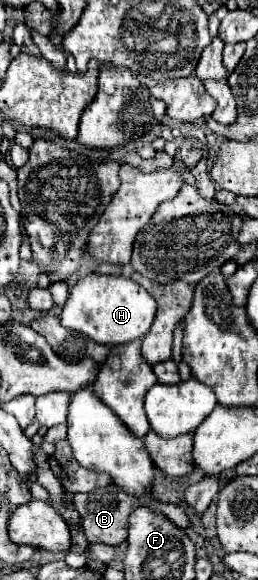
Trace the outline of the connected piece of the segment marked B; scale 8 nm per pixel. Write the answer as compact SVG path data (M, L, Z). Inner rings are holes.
M108 486L108 488L96 488L88 494L74 494L74 506L82 516L84 536L90 544L104 542L110 546L120 546L128 538L128 516L132 514L134 508L142 506L142 500L132 494L126 494L118 486Z

